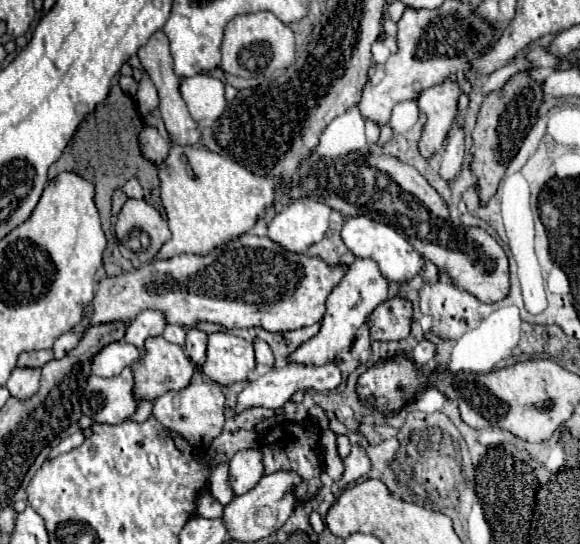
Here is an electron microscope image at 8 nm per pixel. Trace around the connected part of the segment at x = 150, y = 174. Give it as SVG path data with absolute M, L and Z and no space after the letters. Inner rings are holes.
M114 83L104 103L86 116L86 121L78 127L74 139L64 149L62 157L48 169L50 179L54 179L60 171L74 171L96 185L94 201L100 211L102 227L106 233L110 233L112 193L118 187L122 187L130 177L136 177L140 181L144 193L150 193L158 187L158 169L152 161L142 157L138 147L138 133L142 131L142 127L144 123L134 107L134 101L122 91L118 83Z

